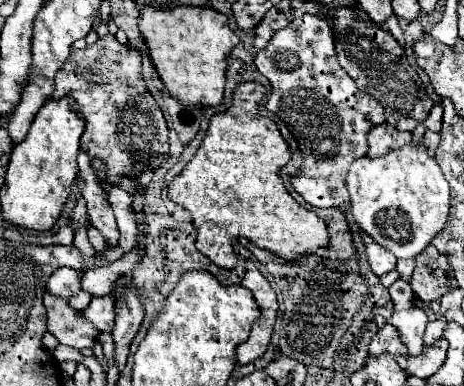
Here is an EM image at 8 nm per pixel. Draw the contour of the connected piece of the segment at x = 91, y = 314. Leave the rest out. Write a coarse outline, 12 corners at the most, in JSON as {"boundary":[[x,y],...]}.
{"boundary":[[92,297],[84,317],[98,331],[112,331],[114,301]]}

